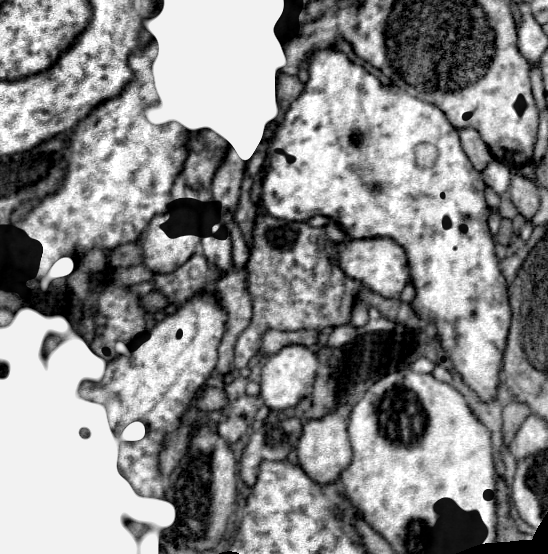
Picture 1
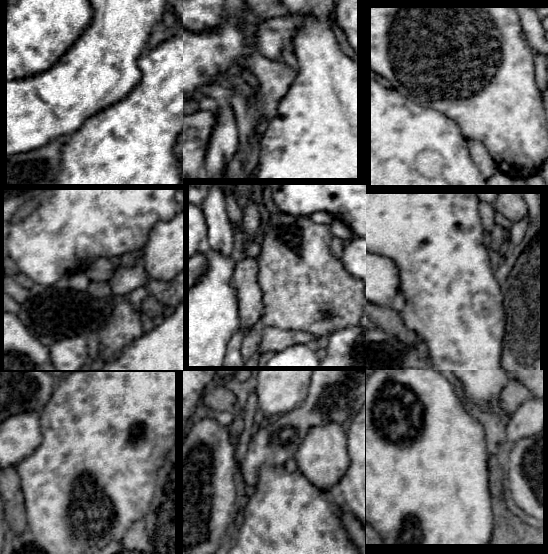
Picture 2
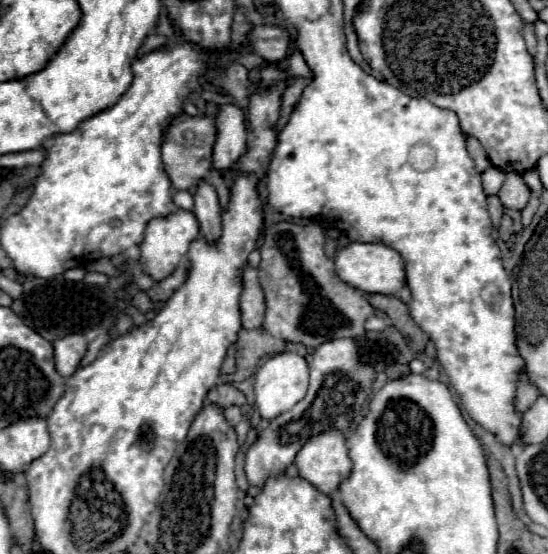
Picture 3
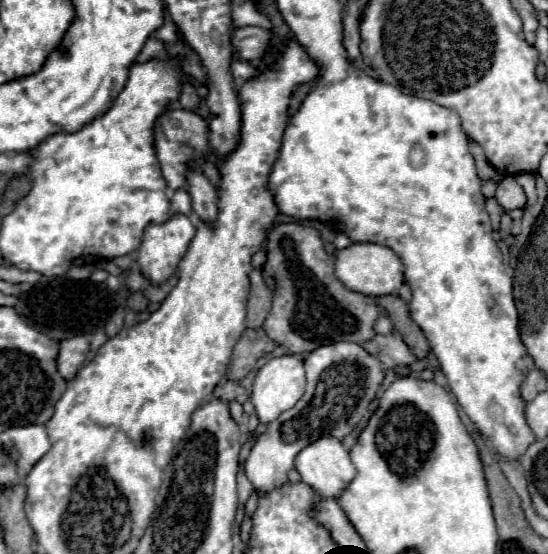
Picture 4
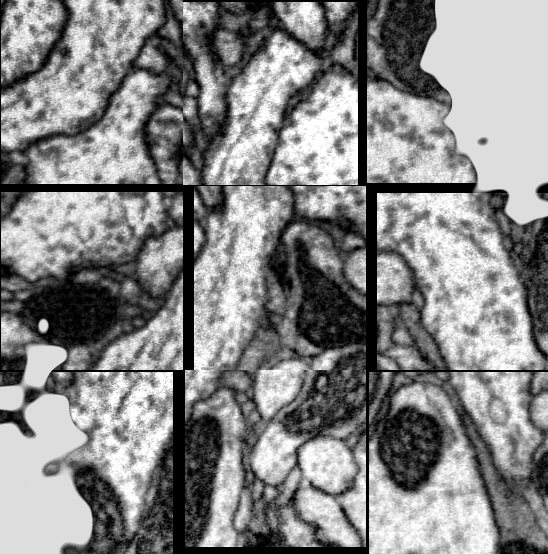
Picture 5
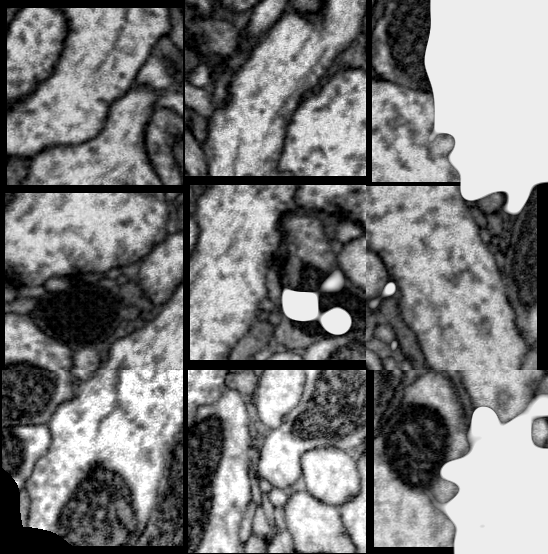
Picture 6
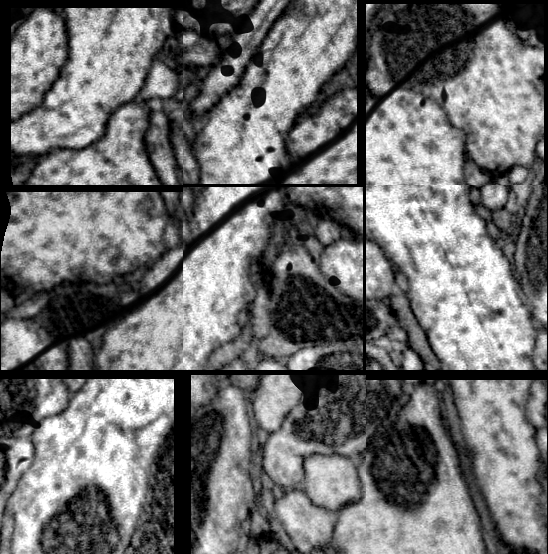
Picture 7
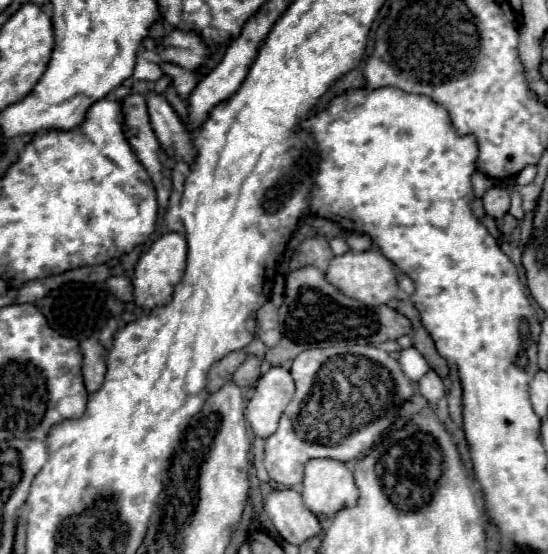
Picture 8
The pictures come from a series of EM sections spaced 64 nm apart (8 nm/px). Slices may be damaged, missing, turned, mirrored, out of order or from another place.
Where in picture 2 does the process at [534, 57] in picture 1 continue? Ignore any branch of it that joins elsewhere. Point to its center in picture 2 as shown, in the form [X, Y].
[532, 27]

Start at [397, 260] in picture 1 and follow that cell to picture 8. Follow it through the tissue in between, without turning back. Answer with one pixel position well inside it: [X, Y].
[369, 277]

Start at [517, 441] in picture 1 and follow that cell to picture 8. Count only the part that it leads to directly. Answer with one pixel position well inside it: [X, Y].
[541, 388]

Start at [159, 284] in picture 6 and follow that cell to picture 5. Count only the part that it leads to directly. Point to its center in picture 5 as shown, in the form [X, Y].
[157, 266]

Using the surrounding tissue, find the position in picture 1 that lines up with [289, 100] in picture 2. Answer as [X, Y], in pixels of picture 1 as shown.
[298, 107]

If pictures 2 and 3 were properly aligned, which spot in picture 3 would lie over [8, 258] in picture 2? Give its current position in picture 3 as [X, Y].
[5, 253]

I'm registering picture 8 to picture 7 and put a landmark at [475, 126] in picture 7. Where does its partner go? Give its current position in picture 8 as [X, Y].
[485, 130]

